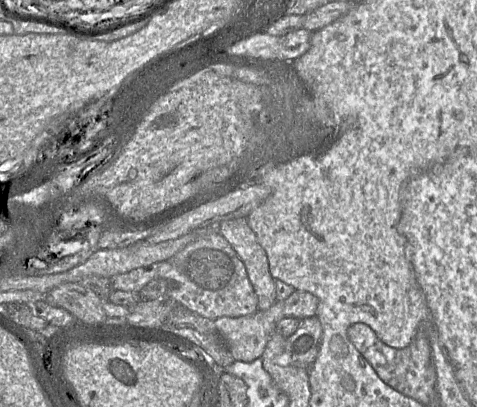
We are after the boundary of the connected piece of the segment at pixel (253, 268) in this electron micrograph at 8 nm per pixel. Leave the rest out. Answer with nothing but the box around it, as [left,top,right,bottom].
[217,218,276,310]

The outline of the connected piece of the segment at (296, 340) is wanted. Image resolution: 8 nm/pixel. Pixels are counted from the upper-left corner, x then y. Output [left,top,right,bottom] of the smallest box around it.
[276,317,322,368]

